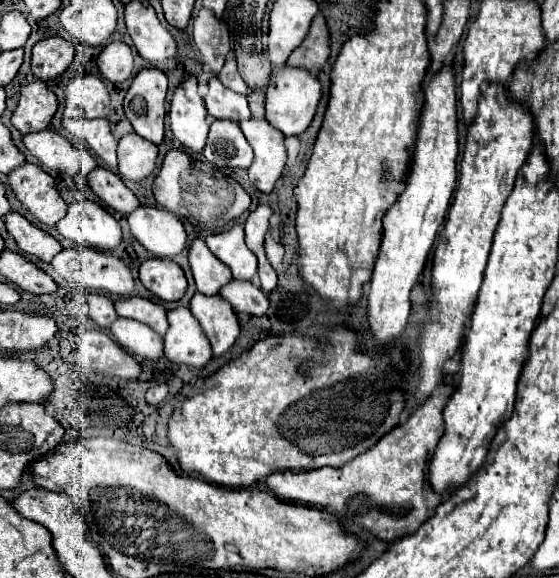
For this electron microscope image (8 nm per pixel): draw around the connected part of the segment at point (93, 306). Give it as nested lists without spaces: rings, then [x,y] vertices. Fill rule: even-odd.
[[[90,293],[88,295],[88,305],[90,305],[90,319],[100,327],[100,329],[108,329],[116,319],[116,311],[114,311],[114,303],[110,297],[104,295],[96,295]]]

